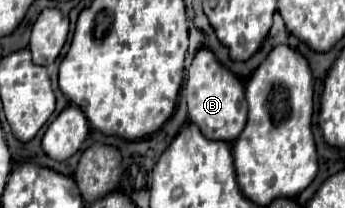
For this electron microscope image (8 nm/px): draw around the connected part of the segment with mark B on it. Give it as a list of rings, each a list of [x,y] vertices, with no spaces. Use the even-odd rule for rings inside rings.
[[[200,48],[188,68],[188,78],[184,84],[184,94],[188,100],[188,120],[194,122],[202,134],[210,140],[234,142],[246,124],[246,98],[240,78],[228,72],[214,56],[210,48]]]

